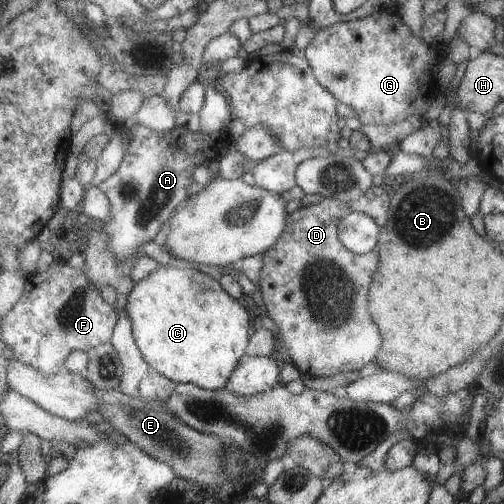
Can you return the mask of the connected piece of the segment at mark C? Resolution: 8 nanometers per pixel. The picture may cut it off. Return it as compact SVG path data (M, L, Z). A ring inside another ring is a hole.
M161 263L153 274L135 283L125 309L144 359L174 384L191 383L213 391L225 389L241 358L247 354L251 338L249 312L221 286L219 278L213 279L196 268L178 268Z

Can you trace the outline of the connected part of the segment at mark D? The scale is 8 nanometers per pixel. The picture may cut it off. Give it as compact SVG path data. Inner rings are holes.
M372 186L359 200L343 202L339 198L327 198L317 204L302 206L287 216L287 230L279 242L269 248L264 255L260 270L260 291L268 316L279 329L278 343L282 343L291 356L292 364L305 378L327 378L339 372L361 370L373 362L381 348L383 340L373 316L369 312L369 288L373 274L379 266L380 254L376 248L357 254L351 252L340 239L339 223L344 216L353 210L361 210L371 216L381 227L389 220L389 194L383 188Z

